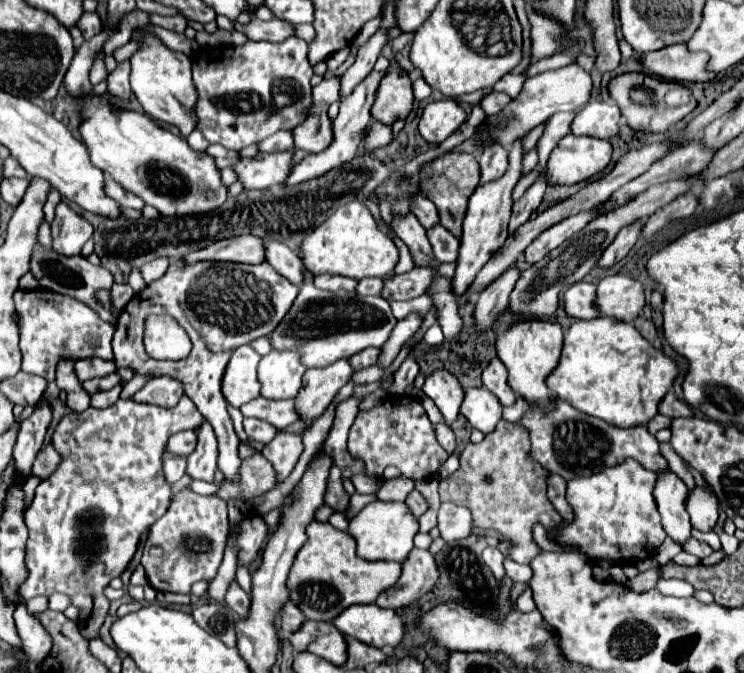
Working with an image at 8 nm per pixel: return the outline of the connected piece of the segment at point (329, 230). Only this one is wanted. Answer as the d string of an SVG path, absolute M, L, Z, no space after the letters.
M354 200L344 204L330 216L324 224L320 224L300 246L304 254L304 266L312 274L340 274L354 280L362 280L368 276L384 278L398 264L398 248L396 244L376 226L376 220L368 212L368 208Z

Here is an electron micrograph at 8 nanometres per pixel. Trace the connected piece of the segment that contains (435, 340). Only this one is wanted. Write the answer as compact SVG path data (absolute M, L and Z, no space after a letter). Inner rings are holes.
M434 324L434 326L430 326L430 328L426 330L424 338L422 338L426 344L442 344L442 342L444 342L444 336L442 336L440 326L438 326L438 324ZM434 326L436 326L436 328L434 328Z

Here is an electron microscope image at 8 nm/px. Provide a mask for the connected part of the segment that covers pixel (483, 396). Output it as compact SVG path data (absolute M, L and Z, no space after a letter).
M468 388L460 414L466 416L466 420L482 430L482 432L492 432L494 426L502 418L502 404L498 404L498 398L488 392L488 388Z

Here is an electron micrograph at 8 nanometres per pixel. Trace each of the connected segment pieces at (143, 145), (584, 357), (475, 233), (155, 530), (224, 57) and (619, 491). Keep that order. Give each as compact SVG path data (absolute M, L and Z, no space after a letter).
M96 94L84 96L80 116L80 136L92 164L154 206L162 216L202 214L224 204L226 186L220 182L214 158L192 150L182 136L160 128L150 116L132 110L112 110Z
M594 318L594 320L576 320L568 328L568 332L564 334L560 362L546 378L546 386L580 412L602 418L608 424L630 428L634 424L646 424L658 414L656 408L662 396L672 388L676 374L678 374L676 362L664 356L662 350L652 348L632 324L618 324L616 320Z
M516 140L510 150L510 168L506 170L506 176L502 176L500 180L494 180L490 184L480 184L474 190L474 194L470 196L466 218L464 218L464 228L462 228L462 236L460 236L456 272L452 278L452 292L456 298L464 296L470 290L476 274L482 270L486 260L490 260L490 256L504 244L504 240L508 236L508 220L510 220L510 212L512 212L510 194L512 194L512 188L516 186L516 182L520 180L520 174L522 174L522 146L520 146L520 140Z
M188 486L180 490L172 502L168 512L156 520L148 532L142 552L142 566L146 570L148 582L158 592L180 592L188 594L192 584L198 580L212 582L224 554L224 546L228 540L228 510L226 502L212 494L200 496L194 494Z
M290 36L284 42L252 42L250 40L250 44L244 44L244 46L200 48L200 50L196 50L194 60L192 60L192 82L194 82L194 88L198 92L198 100L194 104L194 114L198 118L196 130L200 130L202 136L210 144L222 144L228 150L242 150L242 148L246 148L250 144L258 144L260 140L276 134L278 130L290 130L290 128L294 128L294 124L298 124L298 120L302 120L302 116L306 114L306 108L310 108L310 90L312 90L310 78L312 78L312 74L314 74L312 72L312 66L306 60L306 42L302 38L296 38L296 36Z
M626 460L616 468L606 468L602 474L574 478L568 482L566 494L566 500L574 510L574 520L556 528L552 540L562 546L576 546L590 560L646 560L666 538L652 490L654 472L648 472L636 460Z

